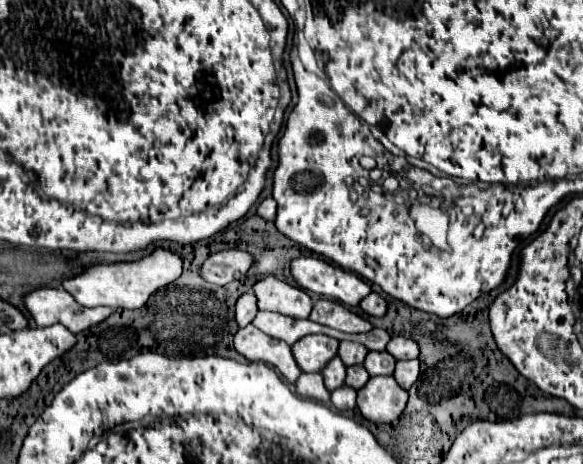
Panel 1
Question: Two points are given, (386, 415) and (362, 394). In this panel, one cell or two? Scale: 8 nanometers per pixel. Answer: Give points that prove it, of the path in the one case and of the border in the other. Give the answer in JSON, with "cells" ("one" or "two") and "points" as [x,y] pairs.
{"cells":"one","points":[[373,401]]}

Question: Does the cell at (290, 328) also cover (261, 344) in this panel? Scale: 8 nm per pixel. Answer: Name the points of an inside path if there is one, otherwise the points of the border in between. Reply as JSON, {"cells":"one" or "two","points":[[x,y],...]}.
{"cells":"two","points":[[251,324],[263,331],[264,334],[280,339],[291,346]]}

